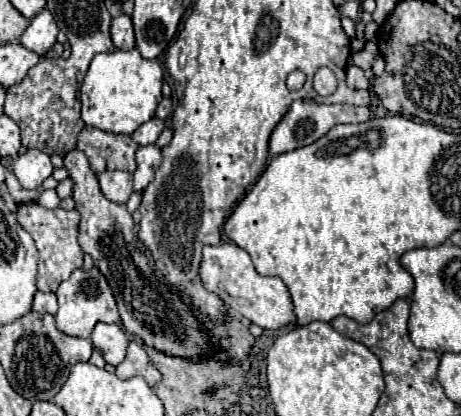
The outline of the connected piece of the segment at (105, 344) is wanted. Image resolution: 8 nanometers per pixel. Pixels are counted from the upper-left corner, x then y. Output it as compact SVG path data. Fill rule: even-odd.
M96 323L92 335L92 345L102 351L104 361L110 365L120 365L126 357L128 347L128 335L120 325L108 325L108 323Z

